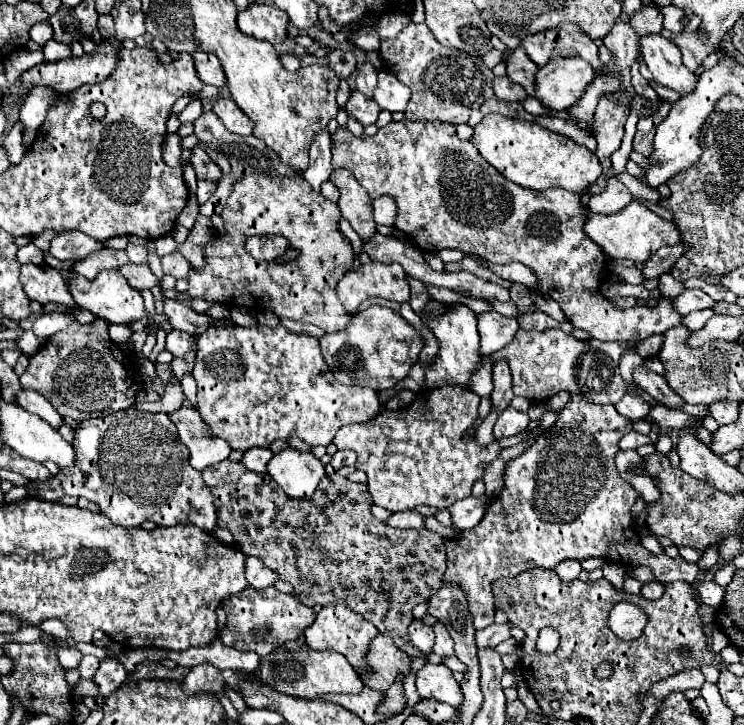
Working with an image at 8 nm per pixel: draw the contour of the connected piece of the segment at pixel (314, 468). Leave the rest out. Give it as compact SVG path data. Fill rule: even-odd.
M293 448L275 454L267 464L267 472L285 494L297 500L309 500L319 480L325 476L323 464L311 452L299 452Z

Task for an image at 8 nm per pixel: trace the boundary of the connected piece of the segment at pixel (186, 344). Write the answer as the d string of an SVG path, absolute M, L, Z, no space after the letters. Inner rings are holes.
M171 330L167 332L167 340L165 340L165 350L169 350L173 356L183 356L185 352L189 352L193 344L193 336L181 332L181 330Z

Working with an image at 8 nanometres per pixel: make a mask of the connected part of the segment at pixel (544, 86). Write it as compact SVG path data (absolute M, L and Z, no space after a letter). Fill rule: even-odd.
M555 58L535 76L535 98L551 112L571 108L597 72L583 58Z

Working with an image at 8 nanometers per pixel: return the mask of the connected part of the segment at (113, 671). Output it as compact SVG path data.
M113 658L101 660L101 666L95 674L95 682L99 684L99 692L103 696L109 696L113 690L117 690L125 682L125 668L121 662Z

